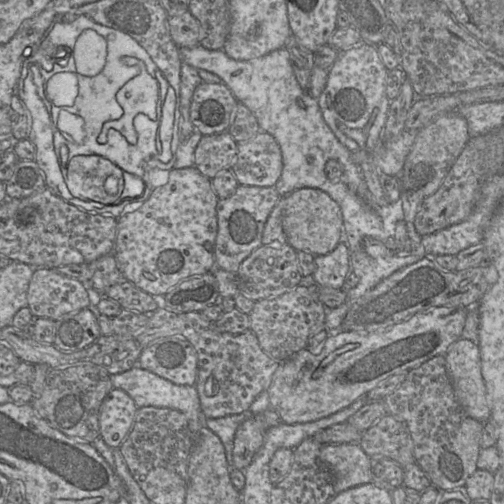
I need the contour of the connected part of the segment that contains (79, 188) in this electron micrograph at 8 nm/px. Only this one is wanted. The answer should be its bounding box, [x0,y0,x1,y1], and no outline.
[66,155,145,204]

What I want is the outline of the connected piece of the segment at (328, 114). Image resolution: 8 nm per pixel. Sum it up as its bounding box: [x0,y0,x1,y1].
[318,43,390,207]

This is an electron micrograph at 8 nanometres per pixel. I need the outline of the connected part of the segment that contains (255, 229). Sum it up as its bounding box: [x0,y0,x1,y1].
[215,185,279,274]

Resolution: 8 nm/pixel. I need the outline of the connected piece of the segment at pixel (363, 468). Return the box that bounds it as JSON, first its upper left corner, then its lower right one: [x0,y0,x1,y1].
[319,443,372,494]

